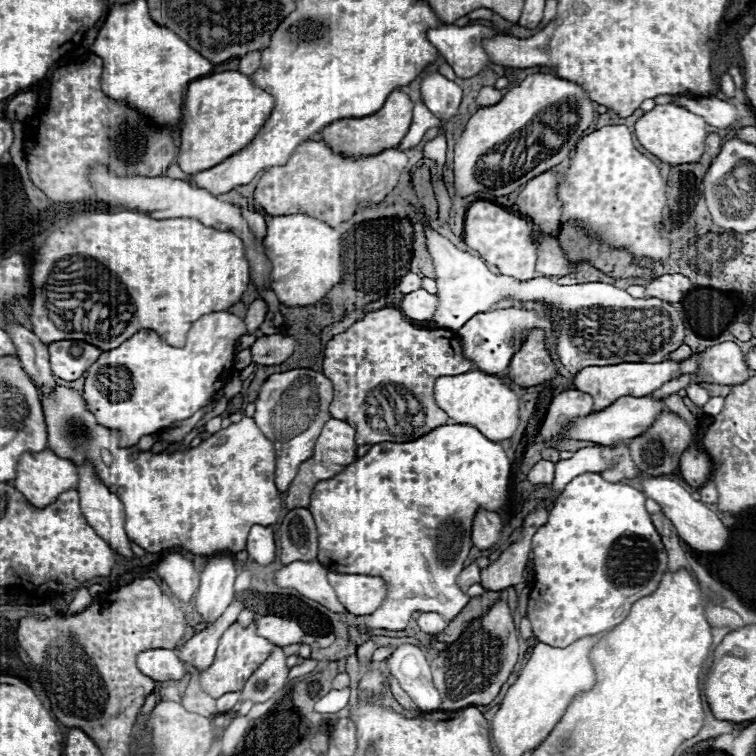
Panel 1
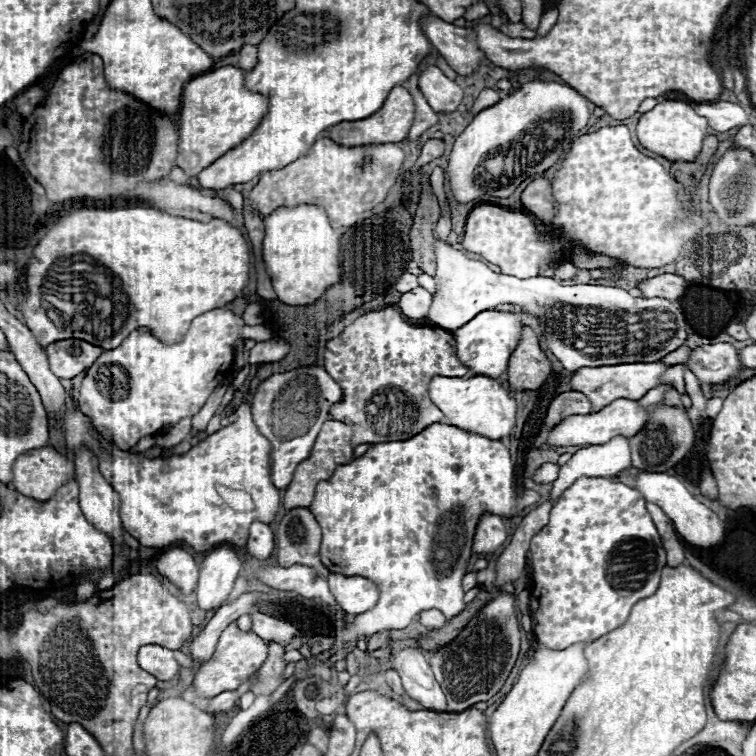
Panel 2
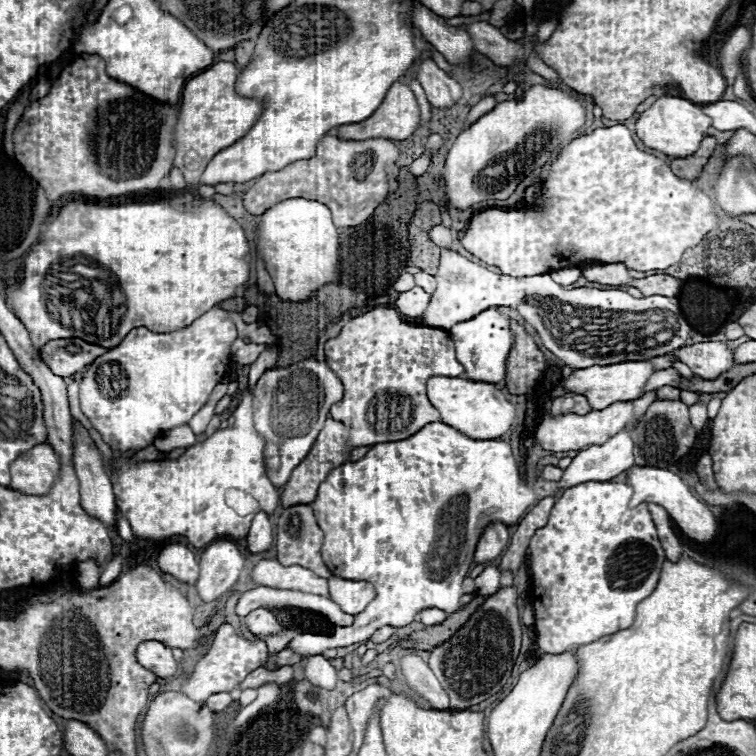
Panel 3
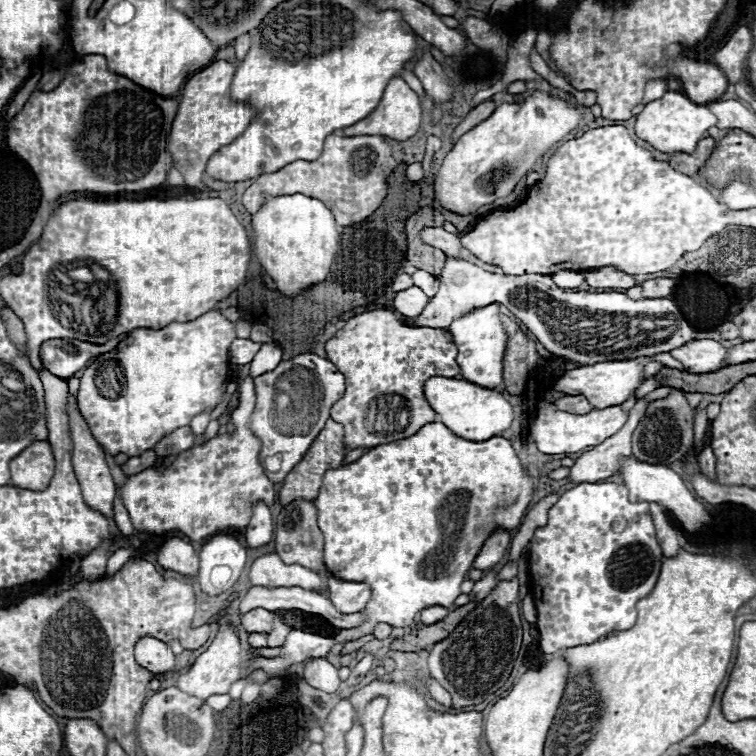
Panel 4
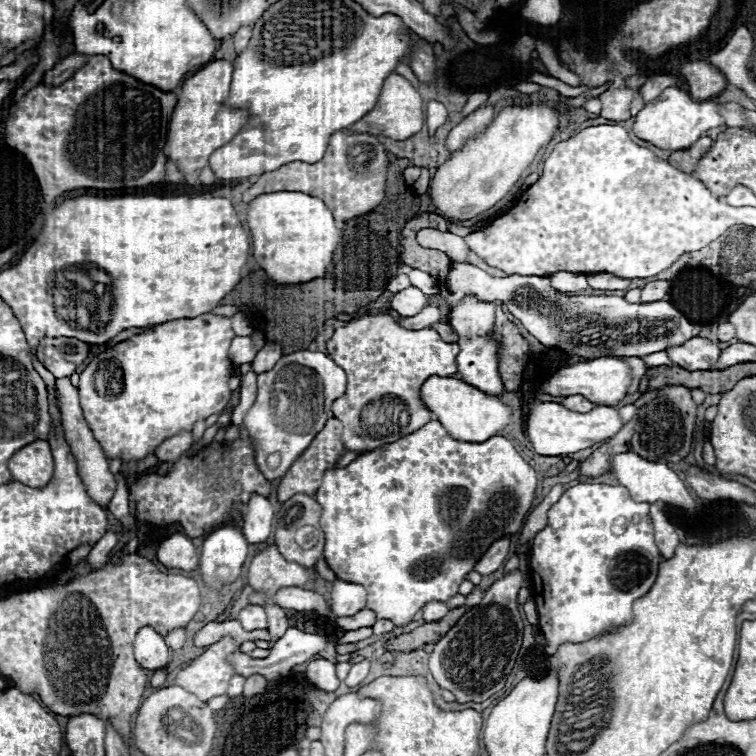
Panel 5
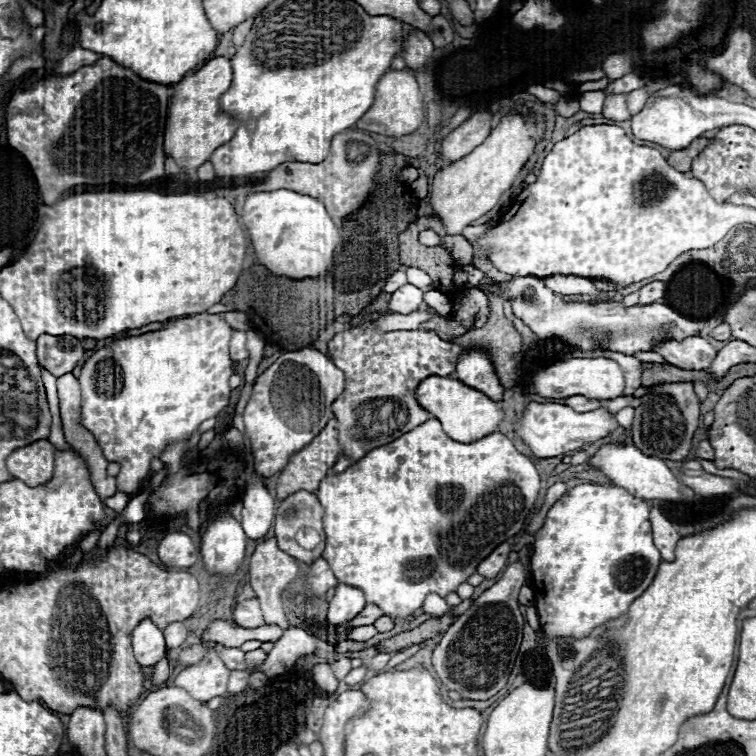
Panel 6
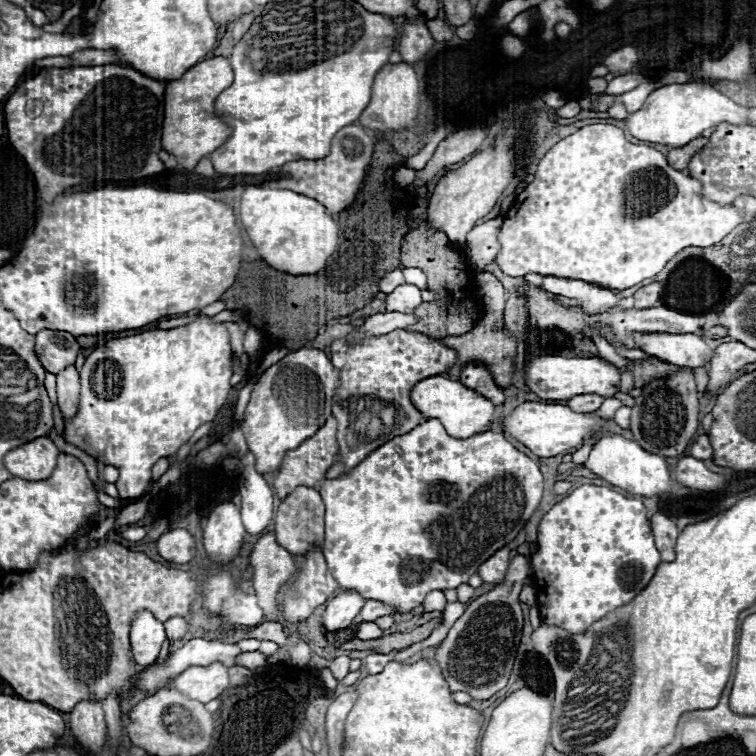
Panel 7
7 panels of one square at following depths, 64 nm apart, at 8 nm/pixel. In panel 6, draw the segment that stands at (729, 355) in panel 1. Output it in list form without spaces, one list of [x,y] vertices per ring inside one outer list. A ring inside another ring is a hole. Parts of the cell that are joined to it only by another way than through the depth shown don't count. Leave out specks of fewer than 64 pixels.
[[[690,336],[684,340],[668,340],[658,344],[654,352],[660,352],[668,364],[678,364],[678,368],[702,368],[708,370],[718,350],[700,336]]]

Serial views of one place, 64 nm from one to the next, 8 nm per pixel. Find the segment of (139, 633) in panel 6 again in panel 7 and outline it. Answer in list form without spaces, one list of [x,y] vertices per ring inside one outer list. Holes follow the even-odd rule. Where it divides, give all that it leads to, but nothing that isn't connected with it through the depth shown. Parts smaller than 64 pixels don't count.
[[[140,612],[134,618],[130,630],[130,642],[132,642],[134,660],[140,666],[150,666],[156,662],[164,640],[166,634],[162,622],[158,622],[150,612]]]

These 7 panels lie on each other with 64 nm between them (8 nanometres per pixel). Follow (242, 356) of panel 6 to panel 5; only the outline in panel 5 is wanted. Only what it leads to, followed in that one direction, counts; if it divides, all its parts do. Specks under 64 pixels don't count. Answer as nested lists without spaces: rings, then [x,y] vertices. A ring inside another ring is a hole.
[[[236,336],[232,340],[232,346],[230,346],[230,360],[234,364],[252,362],[254,356],[256,356],[256,352],[258,352],[258,348],[252,344],[250,336]]]

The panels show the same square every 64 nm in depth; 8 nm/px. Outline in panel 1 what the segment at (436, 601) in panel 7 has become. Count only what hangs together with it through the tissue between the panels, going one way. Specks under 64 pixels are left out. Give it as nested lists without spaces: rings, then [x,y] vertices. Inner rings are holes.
[[[424,612],[424,614],[420,614],[420,618],[418,618],[418,626],[420,626],[422,632],[436,636],[436,634],[442,634],[442,632],[446,630],[448,622],[444,622],[442,616],[438,616],[436,612]]]

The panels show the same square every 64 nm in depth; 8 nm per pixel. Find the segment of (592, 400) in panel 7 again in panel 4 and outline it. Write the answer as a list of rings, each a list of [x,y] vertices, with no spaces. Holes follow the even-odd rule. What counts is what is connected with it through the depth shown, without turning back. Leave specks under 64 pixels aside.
[[[564,396],[554,402],[558,410],[572,412],[572,414],[588,414],[592,410],[590,402],[584,396]]]

